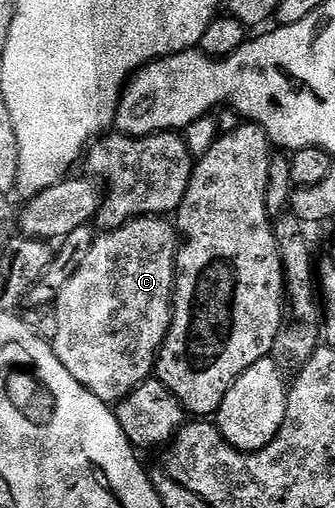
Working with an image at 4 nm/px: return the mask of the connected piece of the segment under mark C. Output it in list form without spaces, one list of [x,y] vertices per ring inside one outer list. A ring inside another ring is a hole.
[[[157,214],[139,216],[118,228],[102,231],[55,301],[59,331],[51,342],[53,352],[73,376],[103,401],[122,401],[154,375],[161,343],[169,333],[173,321],[179,233],[165,220],[168,219]]]

